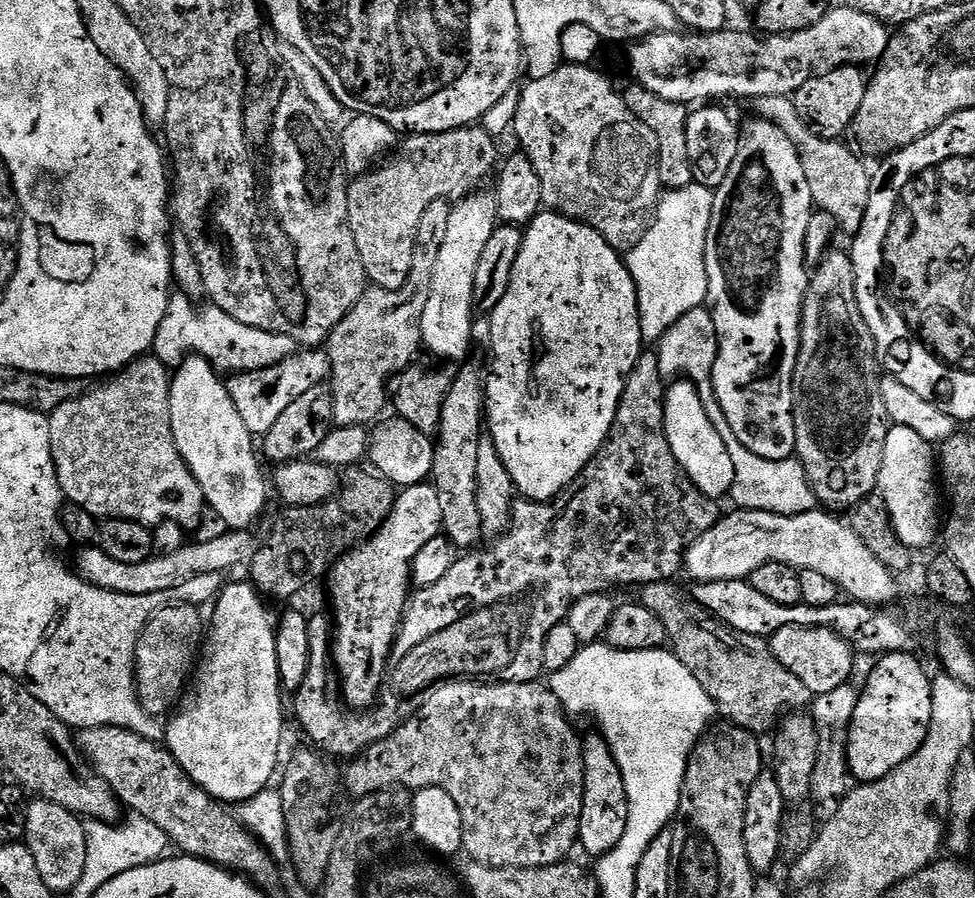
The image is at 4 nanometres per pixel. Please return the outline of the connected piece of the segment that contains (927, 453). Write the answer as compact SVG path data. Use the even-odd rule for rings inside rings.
M892 424L882 450L882 470L876 483L878 495L886 502L886 510L901 543L908 549L928 548L937 543L942 532L942 488L938 483L938 456L933 445L910 426Z

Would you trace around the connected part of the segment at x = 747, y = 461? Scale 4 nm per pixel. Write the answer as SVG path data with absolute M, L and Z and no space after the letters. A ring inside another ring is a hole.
M735 438L728 440L730 458L734 458L734 486L730 493L735 507L750 512L769 512L783 516L797 516L817 507L816 492L808 480L808 474L799 459L771 461L760 458Z

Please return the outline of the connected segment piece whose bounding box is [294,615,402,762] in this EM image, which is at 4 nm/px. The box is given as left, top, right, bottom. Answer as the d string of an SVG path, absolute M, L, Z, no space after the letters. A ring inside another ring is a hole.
M312 616L308 622L310 634L310 666L306 666L306 679L294 693L296 700L296 720L300 728L313 740L311 743L329 758L341 756L344 762L364 755L370 746L386 738L400 727L402 720L396 708L387 708L383 702L367 710L353 710L344 703L338 687L338 676L334 671L332 641L334 624L324 616Z

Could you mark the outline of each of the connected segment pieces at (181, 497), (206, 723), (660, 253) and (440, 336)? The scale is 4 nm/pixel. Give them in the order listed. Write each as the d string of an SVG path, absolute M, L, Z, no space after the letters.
M141 358L101 384L104 384L101 388L85 391L83 396L58 406L48 416L52 461L65 501L90 510L98 518L122 518L149 526L169 520L191 530L206 512L206 505L194 474L174 442L170 424L170 368L158 359Z
M232 582L225 583L223 590L220 591L219 596L216 597L214 601L214 609L216 608L216 613L213 614L212 620L210 616L210 627L206 632L206 643L202 648L202 663L195 669L194 679L189 683L178 707L175 709L174 715L167 721L166 727L164 729L164 739L163 743L166 745L169 754L176 759L178 766L182 766L182 770L187 774L195 784L198 785L202 790L206 790L206 794L210 794L214 799L221 801L229 806L239 806L244 803L245 800L254 798L259 792L265 791L269 787L268 784L272 780L272 775L276 772L276 763L280 760L280 739L284 736L284 700L285 697L282 695L282 689L280 687L280 675L278 674L278 654L276 653L276 626L278 623L277 613L272 613L270 609L267 608L269 605L266 603L265 597L261 596L255 588L252 587L251 583L244 582L244 584L232 584Z
M690 183L685 188L673 188L665 191L654 213L654 219L648 225L648 232L626 254L628 273L636 283L638 306L640 307L640 325L645 341L655 341L668 328L674 326L684 314L703 305L708 299L708 275L706 274L706 238L710 230L712 217L713 189L705 184Z
M488 191L474 192L457 201L451 210L445 241L438 252L435 273L432 275L429 303L423 307L420 337L423 347L437 356L440 362L463 361L470 350L472 316L474 317L474 274L490 235L498 227L498 206Z

